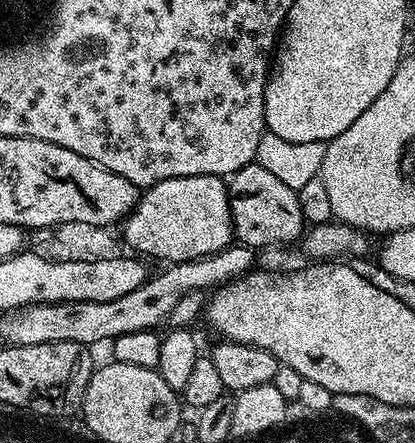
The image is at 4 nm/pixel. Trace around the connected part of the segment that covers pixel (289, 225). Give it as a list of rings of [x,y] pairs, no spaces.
[[[257,163],[244,166],[228,183],[228,200],[232,213],[232,234],[243,245],[253,249],[268,245],[286,245],[303,236],[306,222],[297,190]]]

